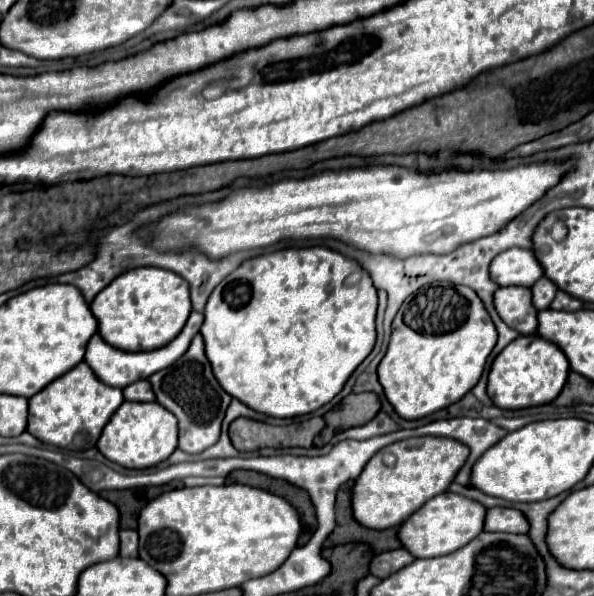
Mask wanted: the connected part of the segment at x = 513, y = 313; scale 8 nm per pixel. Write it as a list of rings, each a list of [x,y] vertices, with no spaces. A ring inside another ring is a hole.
[[[524,286],[498,288],[494,294],[494,304],[496,304],[500,318],[510,328],[516,328],[520,334],[534,334],[536,332],[538,310],[532,304],[530,288],[524,288]]]

